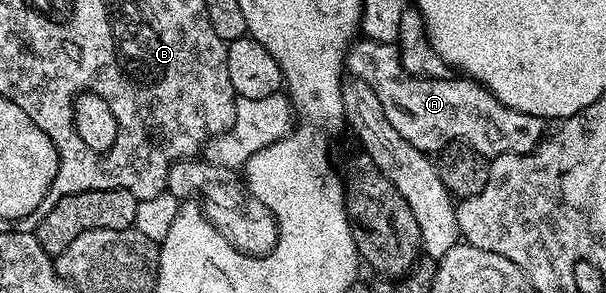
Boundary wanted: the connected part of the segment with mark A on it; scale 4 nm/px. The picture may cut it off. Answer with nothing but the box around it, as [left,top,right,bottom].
[346,38,547,160]

